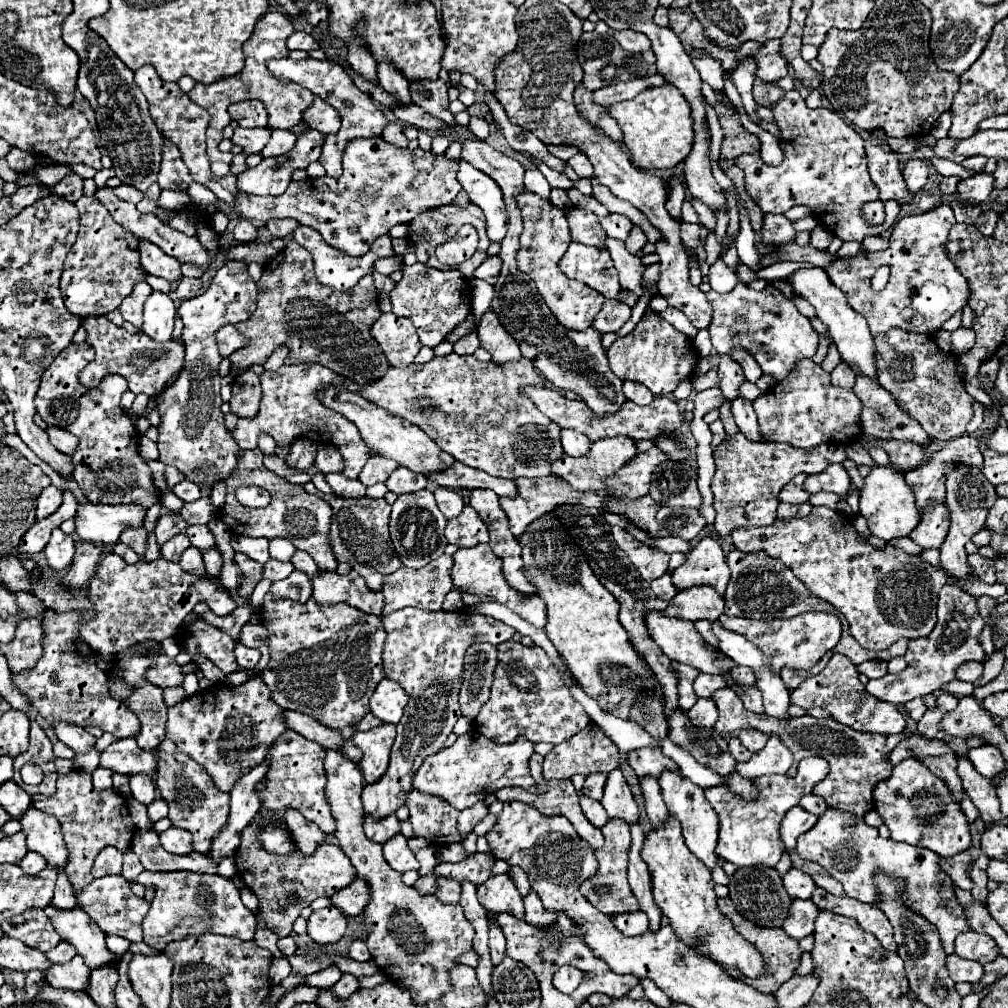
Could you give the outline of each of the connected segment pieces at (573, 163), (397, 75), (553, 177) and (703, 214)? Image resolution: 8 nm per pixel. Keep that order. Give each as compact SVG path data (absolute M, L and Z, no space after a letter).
M575 154L567 164L569 164L581 178L593 176L593 166L591 166L591 162L589 162L589 158L587 158L585 154Z
M377 62L377 80L379 78L381 78L379 84L385 90L389 90L393 96L397 96L397 100L401 100L403 104L411 104L409 82L405 80L405 76L399 68L395 68L391 62Z
M527 156L527 160L531 160L531 162L538 167L551 187L568 190L573 186L573 182L569 178L567 178L564 174L551 170L545 163L533 160L531 156Z
M693 198L691 200L691 204L693 206L697 206L697 214L699 214L699 222L701 224L705 224L707 228L715 228L715 214L711 212L711 208L707 208L701 200L697 200L697 198Z

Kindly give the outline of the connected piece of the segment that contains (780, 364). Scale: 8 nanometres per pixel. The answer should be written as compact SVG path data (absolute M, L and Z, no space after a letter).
M739 282L729 294L709 290L707 298L713 304L713 322L707 330L711 332L713 348L719 354L729 354L735 346L743 346L753 354L761 370L777 380L783 380L803 358L815 356L819 334L813 330L809 318L805 318L795 304L781 296L771 284L763 292L757 292Z

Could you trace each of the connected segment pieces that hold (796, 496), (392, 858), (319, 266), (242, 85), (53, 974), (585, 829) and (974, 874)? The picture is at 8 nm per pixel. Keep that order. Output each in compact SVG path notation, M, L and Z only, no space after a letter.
M799 474L797 478L793 478L789 484L783 486L783 490L779 492L777 500L779 502L787 502L787 504L801 504L801 502L807 502L809 494L803 490L803 482L805 482L805 474Z
M397 834L393 840L389 840L389 844L383 844L383 856L389 866L401 874L407 870L419 870L419 862L409 850L407 838L403 834Z
M297 226L291 236L293 236L293 240L295 240L297 244L301 244L305 250L311 252L313 262L315 262L315 276L317 276L317 280L319 280L321 284L329 286L329 288L335 288L335 290L349 290L349 288L353 288L363 276L367 276L367 274L371 274L371 272L375 270L375 268L373 268L373 266L375 266L375 260L395 256L395 252L393 252L393 248L391 248L391 236L389 236L389 234L379 236L379 238L373 242L371 250L369 250L365 256L359 256L359 258L345 256L345 254L341 254L341 252L329 248L329 244L325 244L325 240L321 240L321 234L319 234L317 230L309 228L309 226Z
M271 12L267 14L261 22L257 22L255 26L255 32L253 36L243 44L243 52L245 52L245 68L235 74L235 76L229 76L229 78L223 78L215 84L195 84L195 88L189 92L189 98L199 104L201 108L205 108L209 114L211 114L211 122L209 122L209 128L207 128L207 156L209 160L223 160L223 162L231 162L233 160L233 154L231 152L221 152L217 146L219 142L223 140L223 128L229 126L231 117L227 108L229 104L233 102L241 102L241 100L249 100L249 98L257 98L265 104L267 108L267 114L269 114L269 128L271 130L289 130L293 128L295 124L301 122L303 118L303 112L313 104L315 96L313 92L297 86L297 84L283 84L281 80L273 78L271 72L267 70L267 60L271 58L287 58L289 56L289 50L285 46L285 40L289 38L289 34L293 32L293 24L287 16L279 14L279 12Z
M77 954L73 960L65 964L51 964L47 970L47 984L53 988L69 988L69 990L83 990L89 982L91 970L85 966L81 956Z
M533 754L533 756L531 756L531 776L535 778L537 786L541 788L541 796L533 796L531 792L525 792L523 788L503 788L503 790L497 790L497 792L495 792L497 800L501 800L501 802L507 802L507 800L521 800L521 802L527 802L527 804L535 806L535 808L537 808L539 812L543 812L543 814L549 814L549 816L565 816L565 818L575 826L577 834L579 834L583 840L587 840L593 848L601 848L601 844L603 844L603 834L601 834L599 828L595 828L593 824L589 824L589 820L585 818L585 814L583 814L583 810L581 810L581 806L579 806L579 792L573 788L571 780L545 780L543 774L541 774L541 766L543 766L543 756Z
M981 854L981 856L973 862L971 872L969 872L969 878L971 878L971 882L973 882L971 894L973 894L973 898L979 900L979 902L985 902L985 896L989 894L989 892L987 892L987 862L989 862L989 858L987 858L985 854Z

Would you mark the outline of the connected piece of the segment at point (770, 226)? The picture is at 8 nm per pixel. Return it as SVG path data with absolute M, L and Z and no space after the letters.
M765 214L765 222L763 222L763 240L775 244L775 252L786 243L794 241L795 228L793 224L785 218L785 216L775 216L775 214Z

